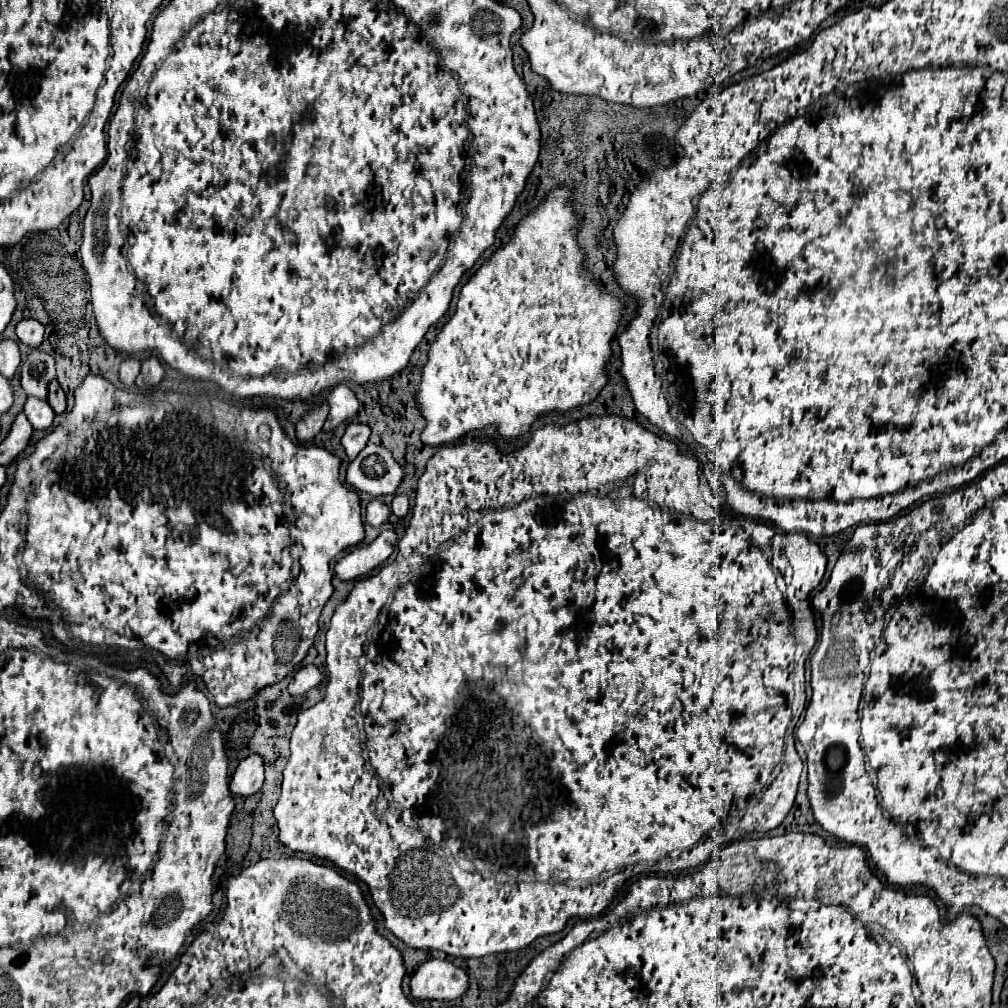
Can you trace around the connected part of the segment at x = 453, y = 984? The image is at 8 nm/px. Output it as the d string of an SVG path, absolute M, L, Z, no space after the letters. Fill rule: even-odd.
M430 958L412 976L412 996L416 1000L450 1002L460 998L468 988L468 974L448 960Z

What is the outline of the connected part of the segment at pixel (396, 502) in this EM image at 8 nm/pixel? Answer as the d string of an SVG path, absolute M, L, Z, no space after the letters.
M398 494L398 496L394 496L394 500L392 500L390 508L392 508L392 514L396 514L398 518L404 518L404 516L408 514L408 508L410 508L408 496L404 496L404 494Z

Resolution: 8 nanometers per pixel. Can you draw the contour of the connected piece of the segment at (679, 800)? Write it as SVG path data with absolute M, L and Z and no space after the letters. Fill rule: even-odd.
M590 416L564 426L554 422L544 424L530 436L528 444L516 452L500 452L498 446L486 436L466 437L460 444L444 446L428 460L426 472L420 476L410 526L398 544L398 556L392 566L384 566L376 574L356 580L352 594L348 594L348 598L334 610L330 628L326 632L328 686L324 698L298 714L298 724L290 738L292 754L284 770L282 794L274 808L280 828L280 842L292 852L310 852L316 858L330 860L332 864L366 882L374 904L382 912L384 928L400 938L406 946L442 950L448 956L460 958L482 958L486 954L520 950L540 936L560 932L572 916L598 916L618 896L628 880L640 874L678 874L694 870L710 860L712 852L718 850L718 842L726 844L732 842L734 836L738 838L752 832L768 832L780 826L794 804L803 761L795 748L796 727L789 727L793 718L792 700L796 698L796 686L805 687L805 662L812 644L816 642L816 626L808 596L820 584L824 570L824 552L804 534L782 534L774 528L770 534L770 526L752 518L744 518L742 528L742 518L727 517L706 506L698 482L698 462L694 458L682 456L676 444L662 440L660 436L642 428L636 420L628 420L624 416ZM534 474L538 474L538 482L526 490L526 502L506 510L490 510L490 514L480 514L486 512L486 506L490 506L494 498L498 498L498 486L518 486L518 482L530 482ZM538 494L559 496L536 498ZM452 538L456 540L450 544L450 548L438 552L438 548ZM416 568L420 568L418 574L402 584L400 578ZM778 574L780 588L776 584ZM370 626L376 627L376 630L368 634L370 642L366 646L368 650L364 652L364 638ZM362 654L366 656L362 678L362 714L366 718L364 732L366 748L370 750L370 764L376 773L362 758L364 746L360 742L358 730L361 715L358 690L361 670L358 658ZM467 679L473 682L481 679L493 681L494 686L467 686ZM442 738L446 744L450 744L442 744L440 748L442 758L446 748L446 770L452 772L452 782L454 770L458 770L458 784L464 784L464 790L454 784L454 798L450 798L450 790L446 790L446 786L450 786L448 772L442 770L442 766L436 766L438 745L441 745ZM404 809L414 814L414 822L426 834L438 834L442 842L451 840L450 856L434 850L428 842L424 842L424 834L418 828L410 828L400 820ZM530 810L536 810L534 822L530 822Z

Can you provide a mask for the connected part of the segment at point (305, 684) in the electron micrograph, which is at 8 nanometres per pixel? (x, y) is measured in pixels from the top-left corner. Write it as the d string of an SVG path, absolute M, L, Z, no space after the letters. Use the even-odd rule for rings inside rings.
M308 664L308 666L302 666L302 668L298 668L298 670L294 672L294 678L292 678L290 686L288 686L288 692L290 692L292 696L302 696L302 694L306 694L310 688L318 686L320 682L322 682L322 672L320 672L320 668Z

